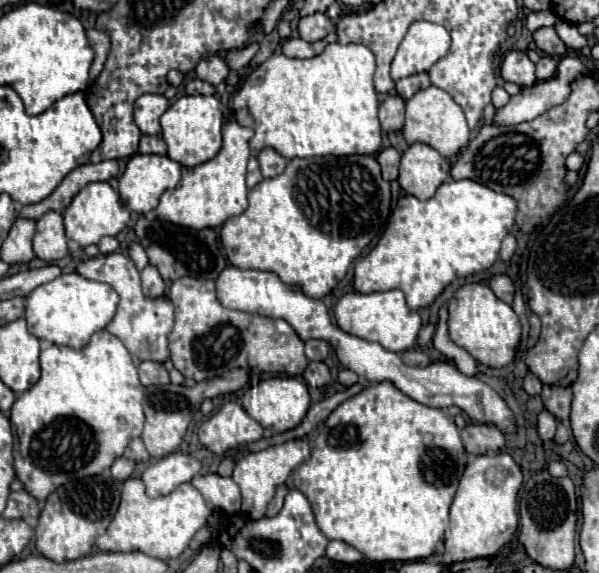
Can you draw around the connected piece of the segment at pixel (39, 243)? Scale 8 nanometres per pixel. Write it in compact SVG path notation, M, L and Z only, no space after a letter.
M47 211L41 219L37 219L33 251L39 259L47 263L63 259L67 255L67 237L65 237L61 213Z

